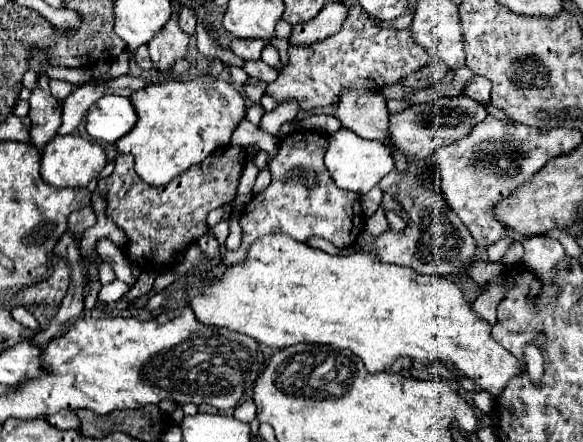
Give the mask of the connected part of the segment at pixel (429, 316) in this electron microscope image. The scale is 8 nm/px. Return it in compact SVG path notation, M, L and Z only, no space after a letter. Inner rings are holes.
M269 234L257 240L251 246L245 262L229 268L221 280L213 278L203 282L201 278L191 278L187 286L191 296L189 306L205 324L219 328L227 326L271 348L287 348L299 342L349 348L365 362L371 374L383 372L401 356L415 358L425 364L439 360L447 366L455 366L467 378L477 382L481 390L497 398L505 390L507 382L519 376L523 370L519 358L493 340L491 324L473 312L471 302L465 300L465 292L455 282L443 276L417 274L413 268L383 264L363 252L331 256L323 250L315 250L303 242L297 242L286 234Z

